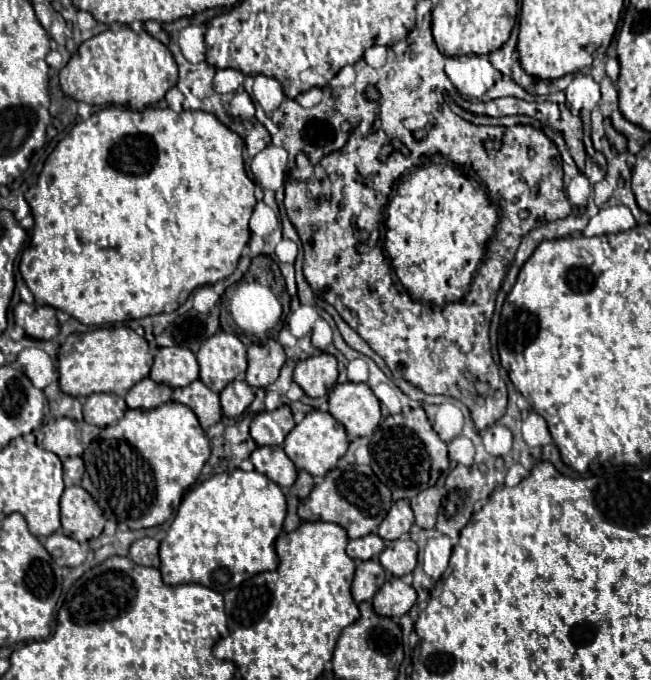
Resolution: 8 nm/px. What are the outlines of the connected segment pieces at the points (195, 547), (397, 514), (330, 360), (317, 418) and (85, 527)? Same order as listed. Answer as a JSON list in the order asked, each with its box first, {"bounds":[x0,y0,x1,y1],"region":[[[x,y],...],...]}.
[{"bounds":[160,470,286,594],"region":[[[234,470],[232,474],[214,474],[206,482],[190,488],[170,524],[166,538],[160,542],[160,572],[166,584],[186,584],[196,582],[216,590],[220,594],[232,590],[244,580],[278,568],[278,556],[274,550],[274,540],[282,530],[286,516],[286,498],[282,490],[260,472]]]},{"bounds":[378,500,414,542],"region":[[[398,500],[392,504],[388,516],[384,518],[384,522],[378,528],[378,536],[386,542],[392,542],[396,538],[400,538],[402,534],[410,532],[414,524],[414,514],[410,508],[408,500]]]},{"bounds":[294,354,338,398],"region":[[[318,354],[310,356],[296,364],[294,368],[294,382],[306,392],[310,398],[326,396],[338,380],[336,358],[332,354]]]},{"bounds":[284,410,348,476],"region":[[[320,410],[308,412],[304,420],[296,424],[284,440],[284,452],[294,462],[294,466],[298,470],[306,470],[312,476],[324,476],[326,472],[334,470],[336,462],[344,456],[346,450],[348,450],[348,438],[346,438],[344,426],[340,426],[340,422],[332,418],[332,414],[320,412]]]},{"bounds":[60,486,106,542],"region":[[[82,486],[64,490],[60,498],[60,520],[64,534],[78,542],[88,542],[90,538],[100,536],[106,522],[100,506]]]}]

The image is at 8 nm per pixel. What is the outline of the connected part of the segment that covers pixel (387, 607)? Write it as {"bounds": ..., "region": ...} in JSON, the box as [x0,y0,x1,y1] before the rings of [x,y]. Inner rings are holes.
{"bounds":[372,576,416,618],"region":[[[388,576],[384,586],[376,592],[376,596],[372,600],[374,610],[380,616],[388,616],[388,618],[400,618],[400,616],[408,614],[408,610],[414,606],[414,602],[416,602],[414,588],[404,584],[396,576]]]}

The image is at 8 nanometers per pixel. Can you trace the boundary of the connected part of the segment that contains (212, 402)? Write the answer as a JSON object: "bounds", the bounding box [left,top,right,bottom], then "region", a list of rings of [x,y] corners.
{"bounds":[172,380,222,430],"region":[[[200,380],[188,384],[186,388],[176,388],[172,394],[172,400],[190,406],[204,430],[208,430],[212,424],[220,422],[222,418],[218,394],[212,392],[208,386],[204,386]]]}

